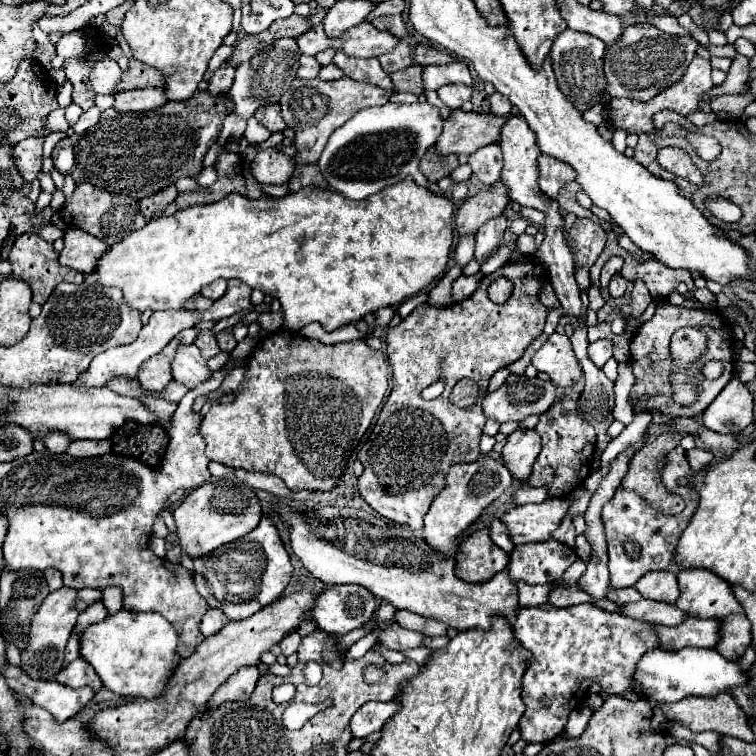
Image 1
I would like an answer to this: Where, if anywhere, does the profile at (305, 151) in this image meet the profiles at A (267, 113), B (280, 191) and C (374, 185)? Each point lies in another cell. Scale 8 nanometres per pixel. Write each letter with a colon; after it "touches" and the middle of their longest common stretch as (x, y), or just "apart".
A: touches (282, 115)
B: apart
C: touches (345, 122)

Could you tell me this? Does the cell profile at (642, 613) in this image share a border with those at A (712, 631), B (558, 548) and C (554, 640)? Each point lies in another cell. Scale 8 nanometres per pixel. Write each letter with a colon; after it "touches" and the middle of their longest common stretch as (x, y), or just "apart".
A: touches (673, 626)
B: apart
C: touches (637, 619)

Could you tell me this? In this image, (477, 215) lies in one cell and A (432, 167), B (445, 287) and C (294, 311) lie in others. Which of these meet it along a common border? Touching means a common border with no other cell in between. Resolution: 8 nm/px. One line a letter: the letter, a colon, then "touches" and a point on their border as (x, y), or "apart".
A: apart
B: apart
C: touches (453, 215)

